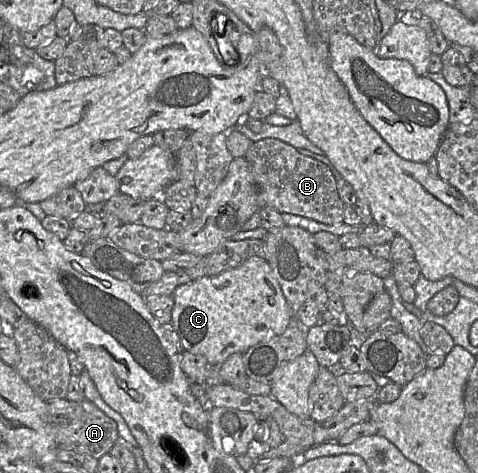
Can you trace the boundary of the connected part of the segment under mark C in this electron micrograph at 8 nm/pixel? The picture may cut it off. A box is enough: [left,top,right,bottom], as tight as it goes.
[172,256,292,366]

